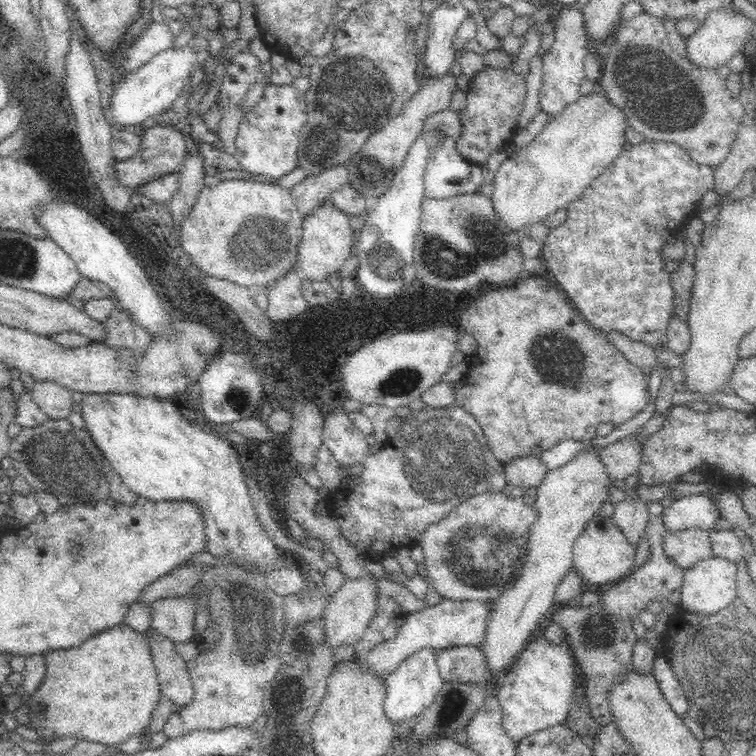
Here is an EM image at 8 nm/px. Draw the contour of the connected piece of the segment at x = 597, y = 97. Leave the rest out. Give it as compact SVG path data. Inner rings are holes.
M597 86L589 96L580 95L576 102L568 104L560 114L552 116L533 141L518 148L514 156L502 162L499 170L494 173L494 190L490 197L497 217L504 221L505 226L522 237L522 228L530 224L540 226L544 218L554 214L559 208L568 206L592 184L594 179L601 176L623 151L622 146L626 142L624 131L628 127L626 122L626 112L612 103L607 93Z

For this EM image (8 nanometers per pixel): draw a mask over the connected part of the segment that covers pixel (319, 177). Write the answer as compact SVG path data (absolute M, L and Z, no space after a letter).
M340 163L322 173L308 175L307 178L294 185L289 191L299 215L304 218L314 208L327 202L332 192L349 182L349 178L346 163Z

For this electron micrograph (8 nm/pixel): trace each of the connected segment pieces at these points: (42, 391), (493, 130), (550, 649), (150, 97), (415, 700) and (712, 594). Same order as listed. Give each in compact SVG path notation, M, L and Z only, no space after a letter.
M38 381L32 389L31 398L48 419L68 419L73 412L73 398L69 390L54 382Z
M488 66L470 79L470 90L466 93L466 106L459 113L461 135L455 139L456 150L472 164L487 164L494 150L504 149L510 144L518 128L518 115L526 98L526 80L511 69Z
M543 635L534 637L530 640L524 651L517 657L507 670L499 676L498 683L494 690L494 695L498 699L502 711L502 726L505 733L515 743L520 742L524 736L531 735L534 732L543 731L545 728L550 728L558 724L563 724L568 716L574 686L574 662L572 649L570 645L562 640L560 645L548 642Z
M196 34L188 44L180 49L170 48L159 52L152 60L143 64L133 73L128 73L123 81L120 81L110 97L110 106L105 110L105 117L111 126L118 128L133 128L146 122L146 118L159 115L179 96L186 95L192 71L198 66L204 65L210 43L208 39L200 34Z
M430 648L413 653L408 659L400 662L394 672L382 676L382 679L386 687L384 714L396 728L399 727L400 722L417 717L429 704L432 704L445 682L440 676L436 651Z
M719 556L704 558L704 560L699 560L690 568L685 569L682 584L679 586L680 610L713 615L723 608L730 607L738 592L736 570L736 563Z

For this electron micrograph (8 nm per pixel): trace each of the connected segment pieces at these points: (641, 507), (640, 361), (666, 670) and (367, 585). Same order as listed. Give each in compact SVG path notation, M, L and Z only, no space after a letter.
M626 498L622 502L613 503L613 507L612 521L621 528L630 544L638 545L654 509L640 498Z
M608 331L605 332L605 335L611 340L612 344L616 345L620 352L624 353L630 363L642 369L647 377L658 366L654 348L651 346L629 339L618 331Z
M663 653L655 656L652 673L672 710L680 717L686 717L688 710L686 693Z
M374 576L346 579L339 589L328 596L323 610L324 642L326 646L336 651L342 644L357 644L362 638L366 627L374 616L377 607L377 580Z

